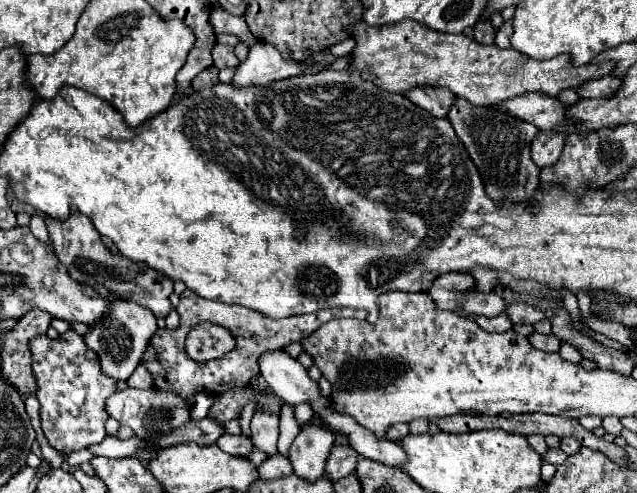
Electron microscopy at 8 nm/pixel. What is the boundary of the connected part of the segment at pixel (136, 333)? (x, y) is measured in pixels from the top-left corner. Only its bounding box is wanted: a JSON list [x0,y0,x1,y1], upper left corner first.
[83,299,157,381]

